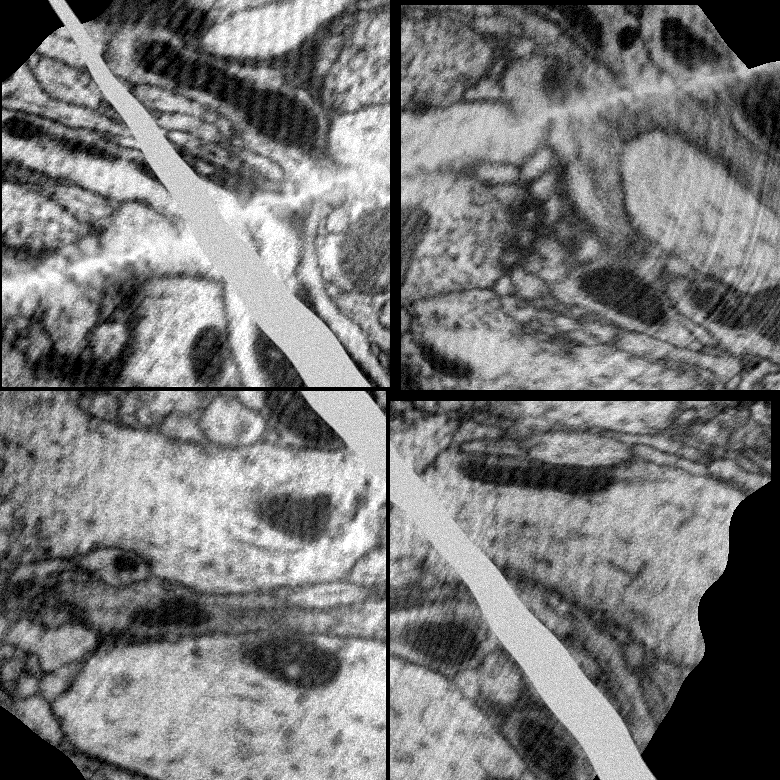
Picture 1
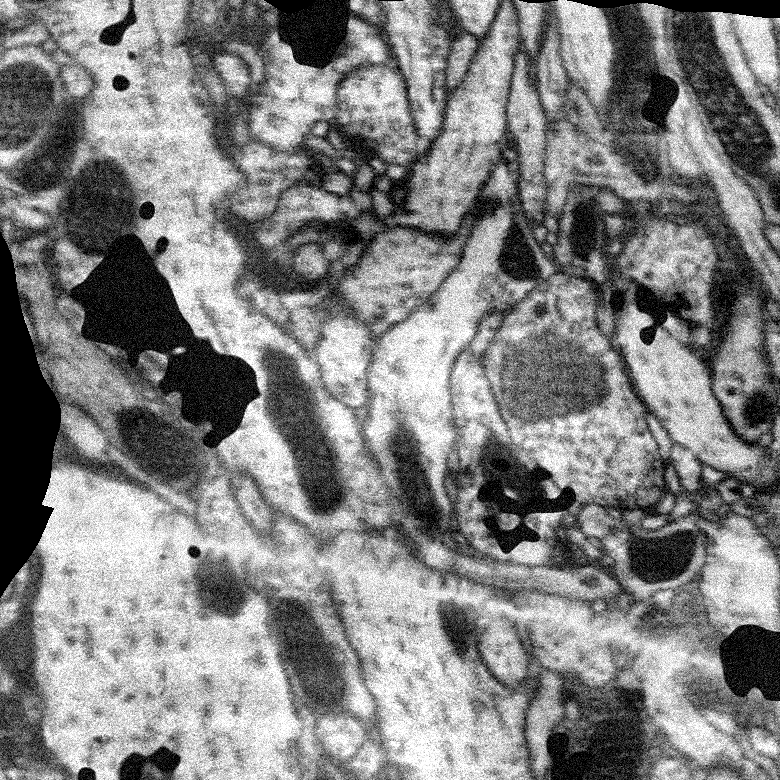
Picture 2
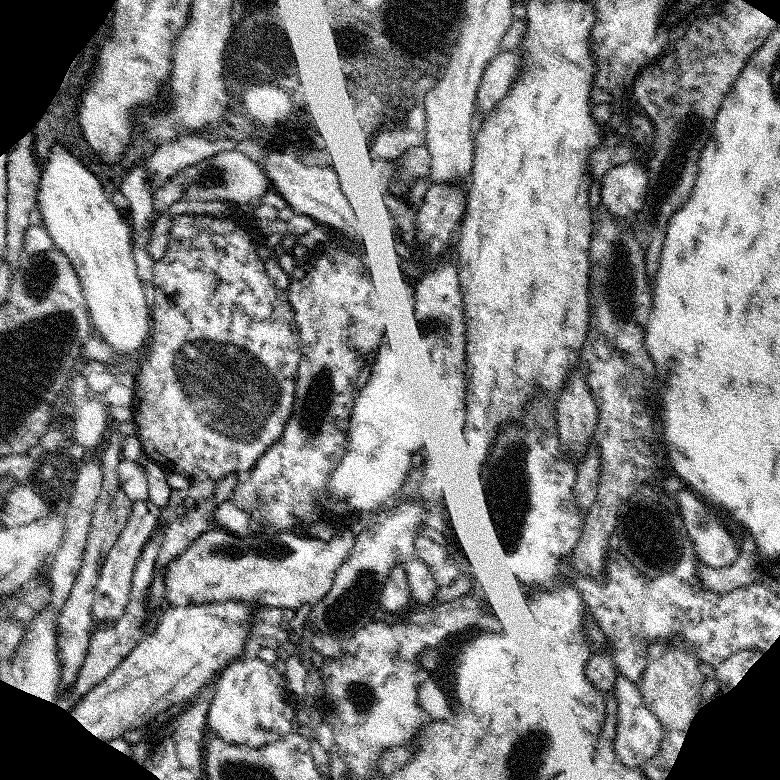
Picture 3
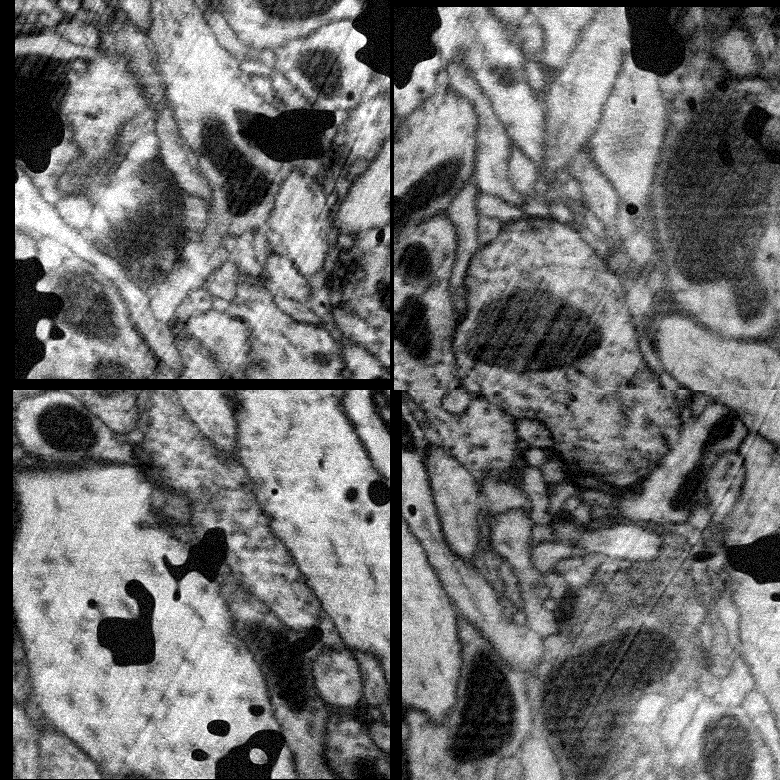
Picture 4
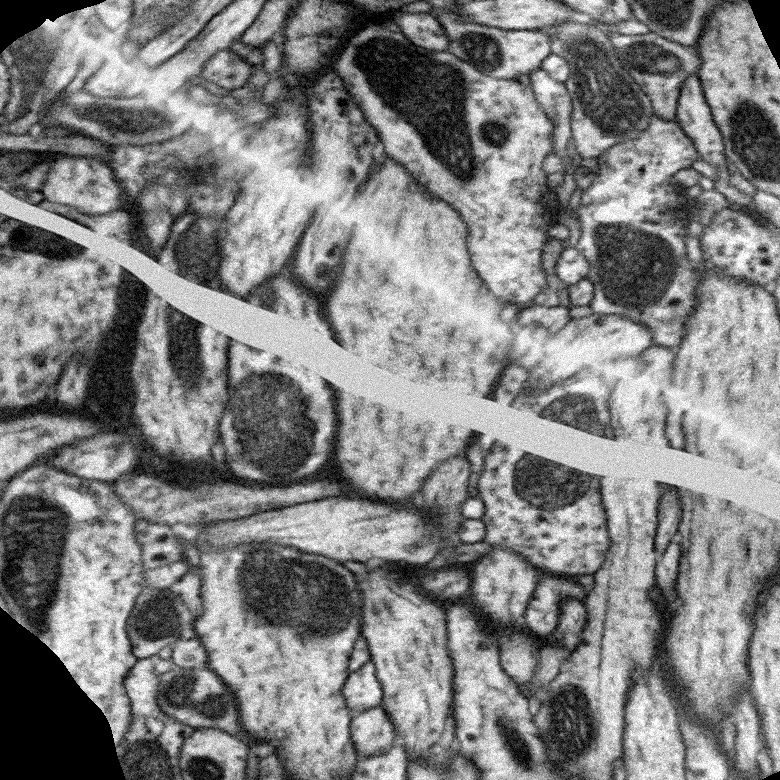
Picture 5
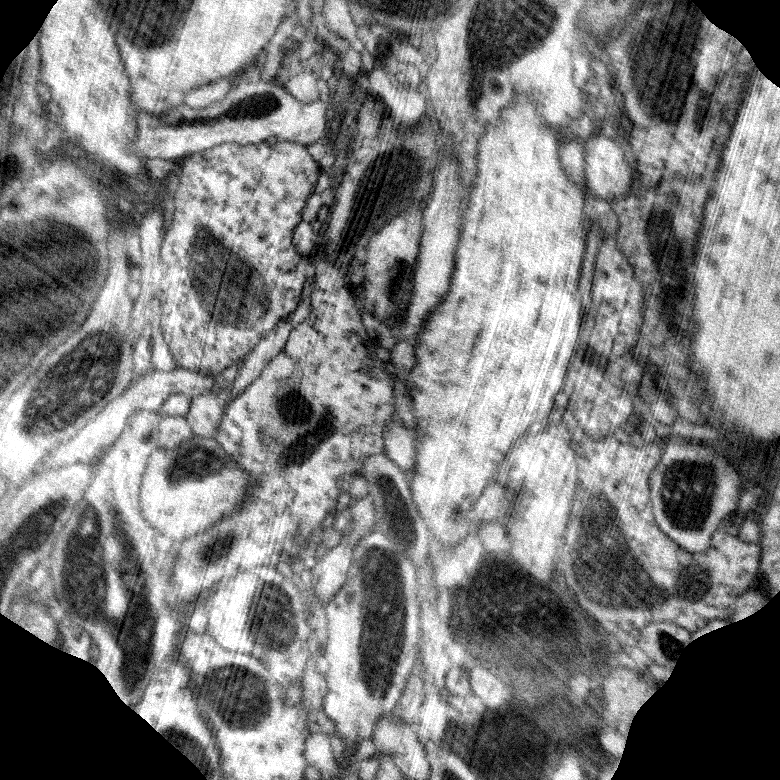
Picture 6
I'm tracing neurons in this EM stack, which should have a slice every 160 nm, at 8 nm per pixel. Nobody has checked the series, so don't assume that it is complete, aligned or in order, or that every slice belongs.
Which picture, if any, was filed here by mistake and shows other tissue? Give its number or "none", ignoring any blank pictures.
5

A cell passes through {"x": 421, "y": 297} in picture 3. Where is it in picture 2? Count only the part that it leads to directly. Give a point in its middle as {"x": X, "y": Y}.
{"x": 412, "y": 429}

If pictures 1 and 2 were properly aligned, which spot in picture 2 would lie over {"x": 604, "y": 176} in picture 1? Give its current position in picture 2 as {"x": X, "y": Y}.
{"x": 709, "y": 503}

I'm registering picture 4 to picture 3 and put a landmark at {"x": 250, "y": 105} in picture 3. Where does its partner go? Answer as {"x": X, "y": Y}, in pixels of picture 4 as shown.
{"x": 673, "y": 581}

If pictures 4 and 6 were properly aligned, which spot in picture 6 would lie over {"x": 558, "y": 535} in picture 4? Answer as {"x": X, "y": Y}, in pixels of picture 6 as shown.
{"x": 354, "y": 133}

